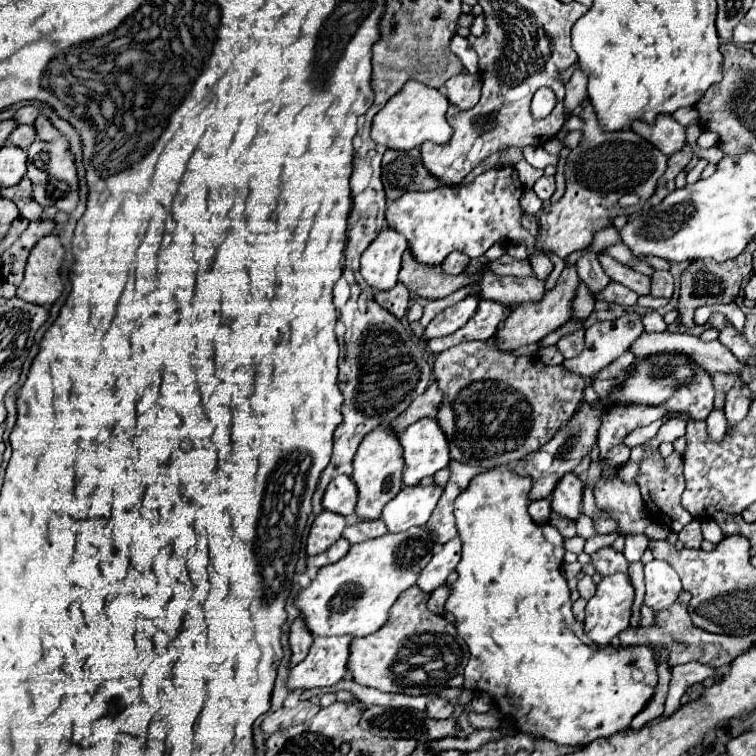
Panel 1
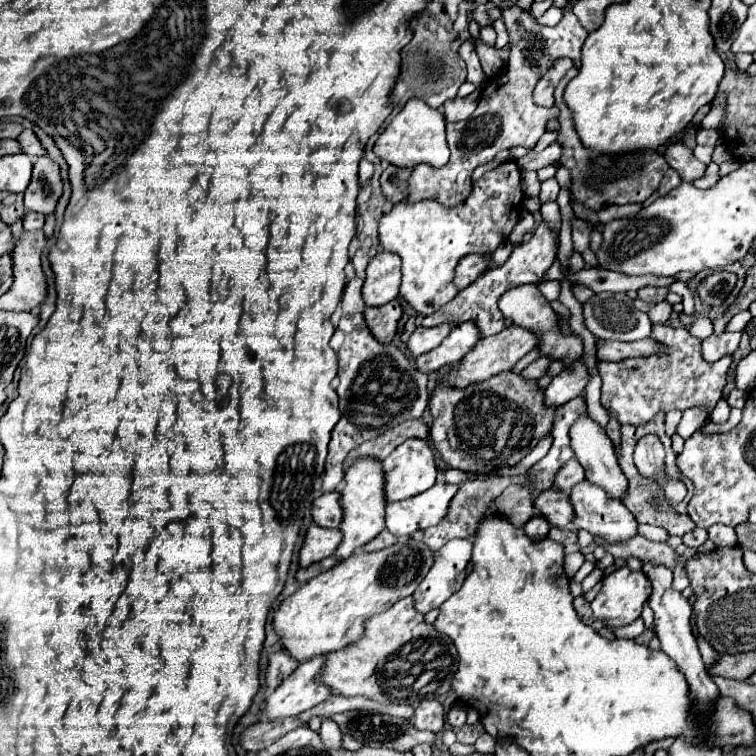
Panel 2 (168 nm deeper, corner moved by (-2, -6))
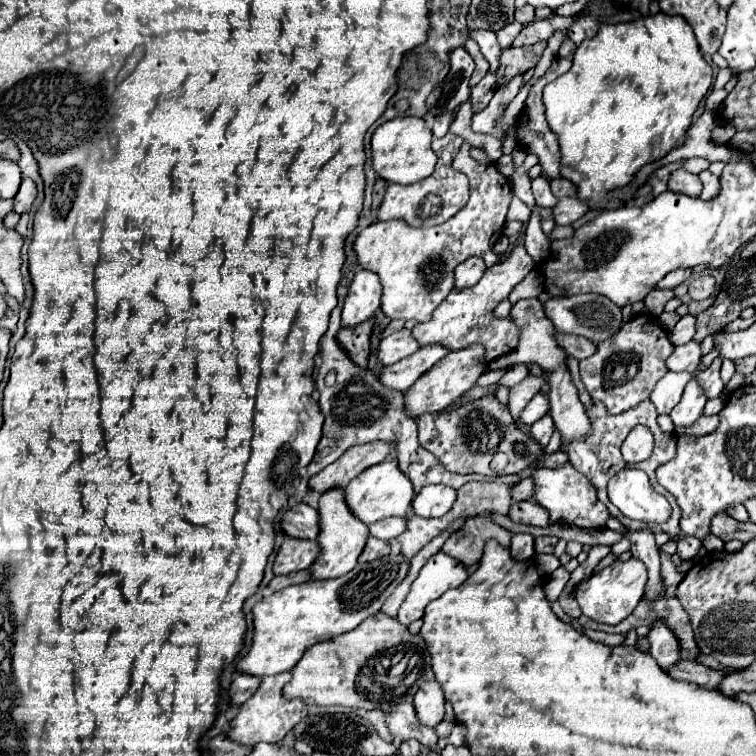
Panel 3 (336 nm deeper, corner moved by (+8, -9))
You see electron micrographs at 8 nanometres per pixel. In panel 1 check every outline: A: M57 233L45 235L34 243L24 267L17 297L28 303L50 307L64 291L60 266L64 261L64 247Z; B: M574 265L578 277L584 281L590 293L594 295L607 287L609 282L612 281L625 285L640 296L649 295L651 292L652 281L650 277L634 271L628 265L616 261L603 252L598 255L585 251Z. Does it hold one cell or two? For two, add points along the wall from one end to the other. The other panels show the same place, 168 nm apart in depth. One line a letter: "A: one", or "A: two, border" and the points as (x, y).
A: one
B: two, border (599, 255), (602, 269), (612, 280)

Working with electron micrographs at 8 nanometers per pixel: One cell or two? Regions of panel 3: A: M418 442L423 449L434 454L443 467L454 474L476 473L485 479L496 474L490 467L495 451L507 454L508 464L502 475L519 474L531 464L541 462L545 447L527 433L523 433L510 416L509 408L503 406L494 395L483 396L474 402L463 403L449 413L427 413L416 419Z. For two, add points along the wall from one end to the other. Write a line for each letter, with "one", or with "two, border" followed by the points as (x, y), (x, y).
A: one

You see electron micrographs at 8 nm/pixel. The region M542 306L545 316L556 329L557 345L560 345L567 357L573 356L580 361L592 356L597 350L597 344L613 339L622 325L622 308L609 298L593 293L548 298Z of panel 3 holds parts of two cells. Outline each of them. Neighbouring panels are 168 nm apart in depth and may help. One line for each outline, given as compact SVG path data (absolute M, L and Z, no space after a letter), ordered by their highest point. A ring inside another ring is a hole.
M593 293L548 298L542 306L545 316L551 320L556 331L583 336L595 345L613 339L622 325L622 308L619 308L609 298Z
M556 331L555 337L557 345L560 345L567 357L573 356L573 358L581 361L588 356L592 356L597 350L595 343L583 336Z

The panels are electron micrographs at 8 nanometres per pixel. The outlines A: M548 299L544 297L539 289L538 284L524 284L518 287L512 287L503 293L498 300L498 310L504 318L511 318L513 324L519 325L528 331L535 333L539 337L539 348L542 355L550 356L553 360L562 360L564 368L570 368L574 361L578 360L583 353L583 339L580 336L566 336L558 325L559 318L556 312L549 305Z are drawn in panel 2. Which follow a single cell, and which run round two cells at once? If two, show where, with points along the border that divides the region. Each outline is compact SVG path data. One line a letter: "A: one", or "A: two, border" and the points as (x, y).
A: one

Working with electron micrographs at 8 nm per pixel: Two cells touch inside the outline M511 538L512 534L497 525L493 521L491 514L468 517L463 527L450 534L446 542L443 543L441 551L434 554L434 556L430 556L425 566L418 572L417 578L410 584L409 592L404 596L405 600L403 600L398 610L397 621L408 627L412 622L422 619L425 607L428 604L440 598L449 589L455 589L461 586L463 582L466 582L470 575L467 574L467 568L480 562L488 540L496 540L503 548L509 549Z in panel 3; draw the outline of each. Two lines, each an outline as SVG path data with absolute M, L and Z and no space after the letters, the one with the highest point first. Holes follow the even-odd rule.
M491 514L478 515L475 517L468 517L463 527L453 532L453 534L450 534L446 542L443 543L440 552L444 552L447 556L452 556L455 560L458 560L461 565L469 568L472 564L480 562L484 554L484 547L486 543L488 543L488 540L496 540L503 548L509 549L511 538L512 534L497 525L495 521L493 521Z
M444 552L430 556L410 584L409 592L398 610L397 621L408 627L412 622L422 619L425 607L449 589L455 589L466 582L470 575L467 573L466 566Z

